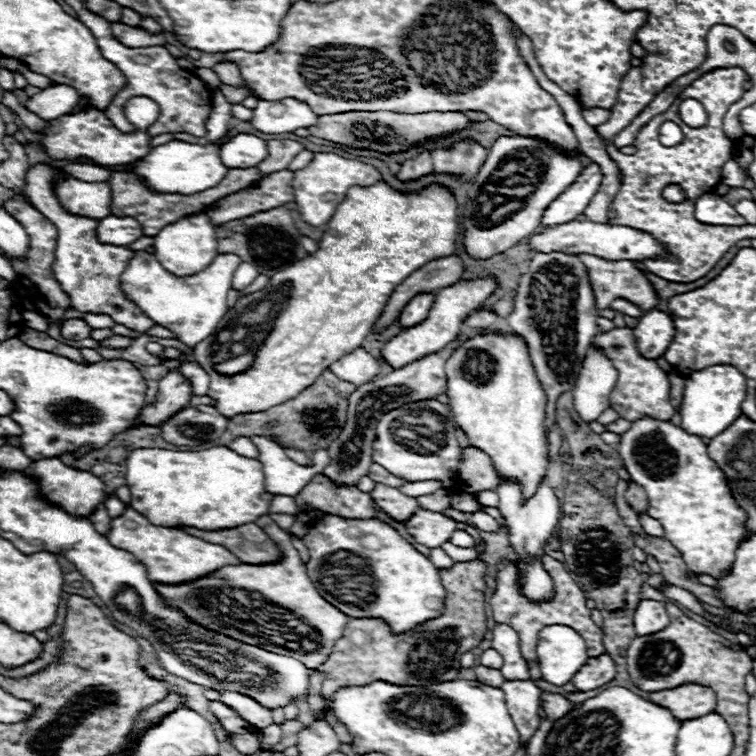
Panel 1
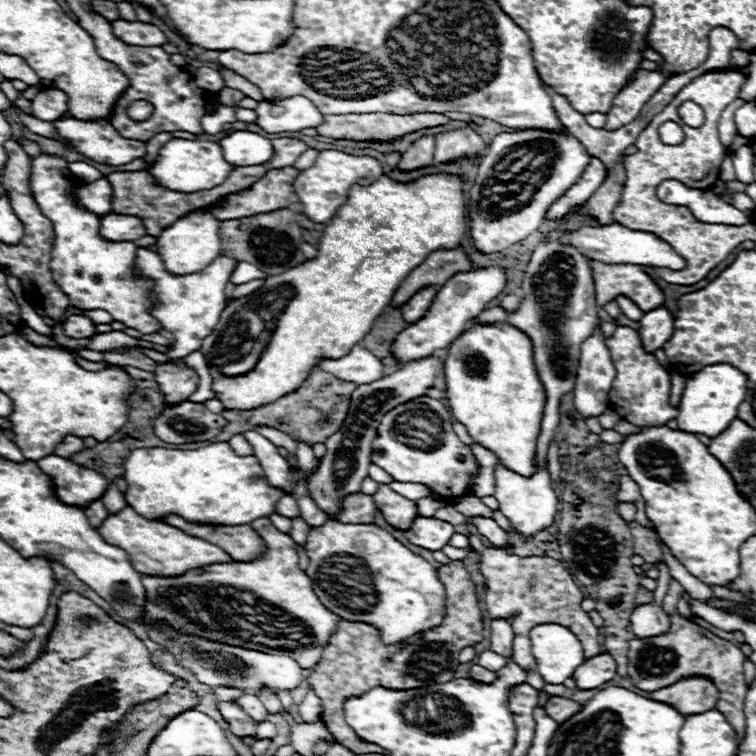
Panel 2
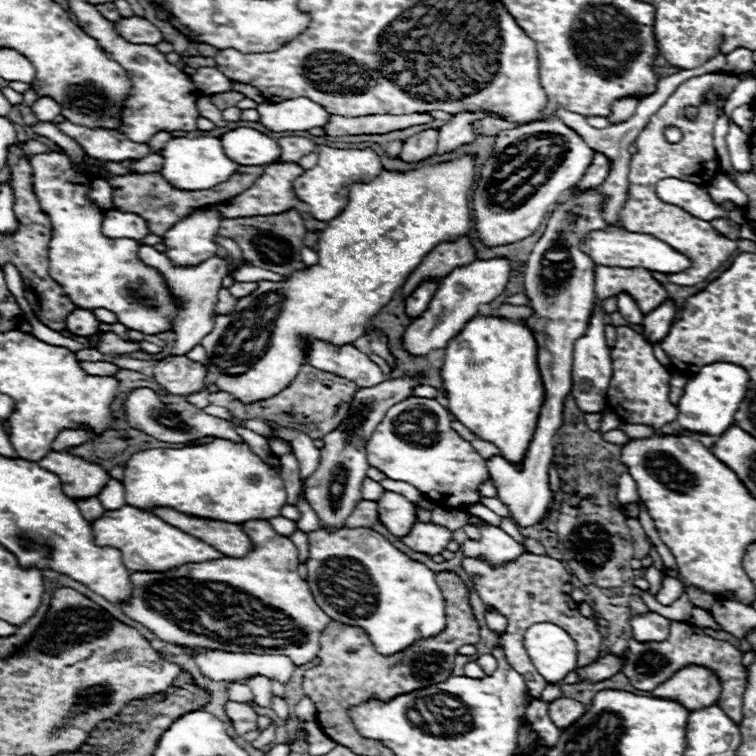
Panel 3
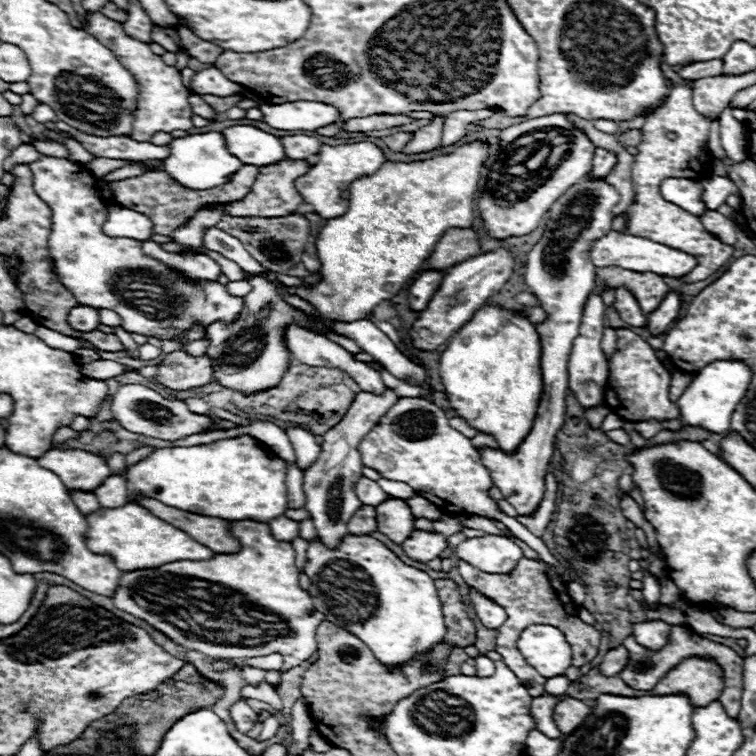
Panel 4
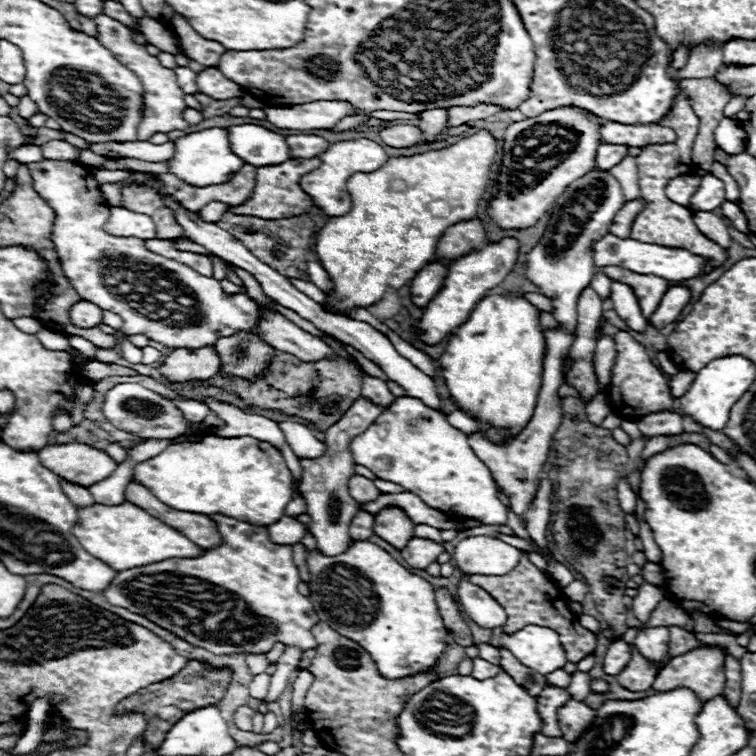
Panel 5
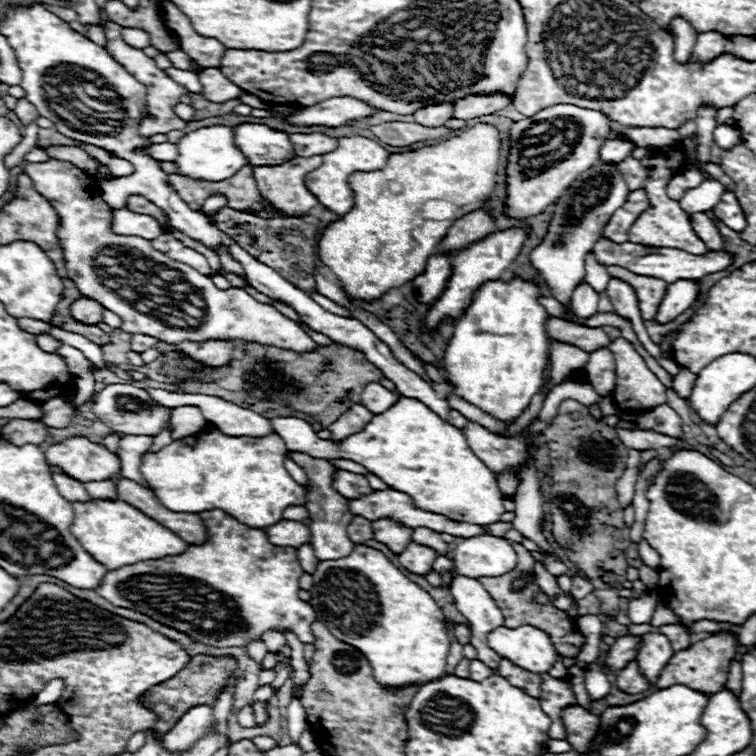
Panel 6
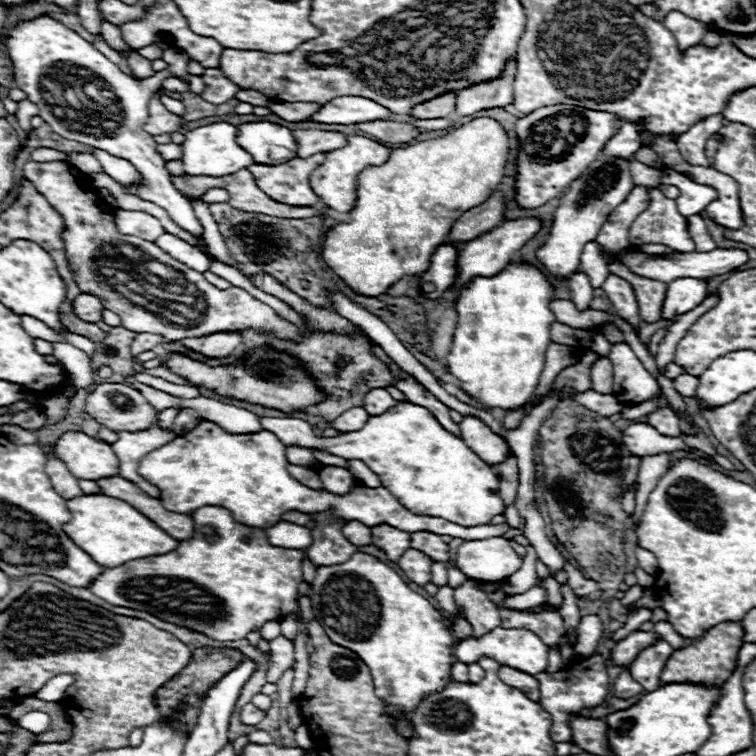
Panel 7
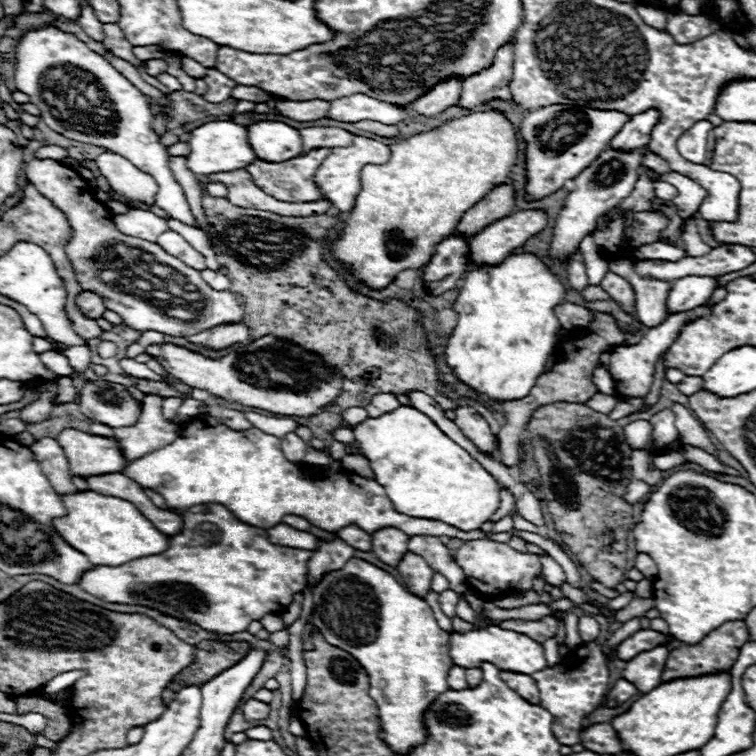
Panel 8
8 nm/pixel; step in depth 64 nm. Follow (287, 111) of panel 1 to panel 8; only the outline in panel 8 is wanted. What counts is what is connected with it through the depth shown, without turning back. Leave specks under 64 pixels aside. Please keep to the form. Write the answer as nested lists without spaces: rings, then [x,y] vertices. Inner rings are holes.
[[[352,94],[338,100],[332,100],[332,106],[326,114],[330,120],[338,122],[358,122],[358,120],[376,120],[388,126],[396,126],[408,116],[406,106],[386,104],[366,94]]]

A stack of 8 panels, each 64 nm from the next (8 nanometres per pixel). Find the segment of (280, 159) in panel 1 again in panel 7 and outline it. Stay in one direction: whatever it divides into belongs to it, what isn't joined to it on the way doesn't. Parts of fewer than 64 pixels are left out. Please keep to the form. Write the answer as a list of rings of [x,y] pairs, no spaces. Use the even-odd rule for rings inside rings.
[[[296,130],[298,140],[298,156],[308,158],[318,152],[330,152],[346,144],[346,134],[342,132],[326,132],[326,130]]]

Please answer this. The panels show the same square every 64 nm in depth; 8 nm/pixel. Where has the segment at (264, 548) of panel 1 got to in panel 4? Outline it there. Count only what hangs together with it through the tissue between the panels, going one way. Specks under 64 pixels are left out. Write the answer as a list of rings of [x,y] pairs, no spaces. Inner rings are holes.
[[[144,494],[136,500],[140,506],[150,510],[160,520],[172,524],[174,528],[180,528],[182,532],[188,532],[188,536],[196,538],[196,542],[212,548],[214,552],[236,552],[240,546],[238,542],[228,534],[228,522],[220,518],[210,518],[202,514],[192,514],[184,510],[170,508],[154,498],[148,498]]]

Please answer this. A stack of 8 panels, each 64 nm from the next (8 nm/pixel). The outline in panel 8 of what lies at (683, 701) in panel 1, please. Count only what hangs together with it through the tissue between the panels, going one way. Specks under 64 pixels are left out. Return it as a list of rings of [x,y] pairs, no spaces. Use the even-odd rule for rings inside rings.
[[[744,620],[726,622],[726,624],[722,624],[720,628],[716,628],[714,632],[710,632],[700,644],[694,644],[694,646],[682,644],[682,646],[674,648],[674,650],[670,652],[670,656],[668,656],[668,660],[666,660],[666,666],[664,666],[664,672],[662,672],[662,680],[668,682],[668,680],[674,680],[674,678],[714,674],[714,672],[732,668],[732,664],[734,664],[736,658],[738,658],[740,648],[742,648],[748,640],[750,640],[750,634],[748,634],[748,628],[746,628],[746,622],[744,622]]]

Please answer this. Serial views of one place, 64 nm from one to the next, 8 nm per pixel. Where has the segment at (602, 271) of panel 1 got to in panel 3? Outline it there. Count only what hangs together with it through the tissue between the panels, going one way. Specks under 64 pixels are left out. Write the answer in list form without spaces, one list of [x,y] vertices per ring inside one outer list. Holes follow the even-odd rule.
[[[596,266],[596,298],[604,300],[618,292],[628,292],[644,314],[658,308],[666,298],[666,288],[652,274],[638,268]]]

